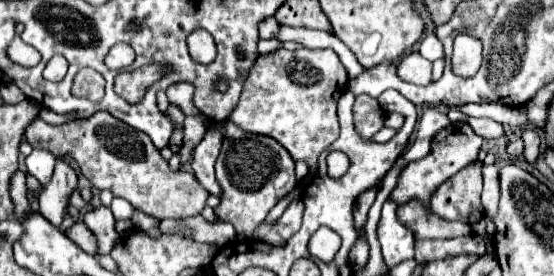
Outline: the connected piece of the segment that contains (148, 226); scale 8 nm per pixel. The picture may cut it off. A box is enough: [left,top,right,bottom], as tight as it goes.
[132,210,162,236]

